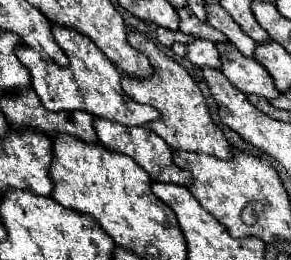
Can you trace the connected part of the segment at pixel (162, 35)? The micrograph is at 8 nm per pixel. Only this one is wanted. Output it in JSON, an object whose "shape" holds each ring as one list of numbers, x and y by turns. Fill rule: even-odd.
{"shape":[[156,27,154,33,156,33,156,39,158,39,164,47,172,47,174,43,192,43,192,41,194,41,194,37,190,37,190,35,184,35,184,33,180,33,180,31,168,31,168,29,164,29,164,27]]}

